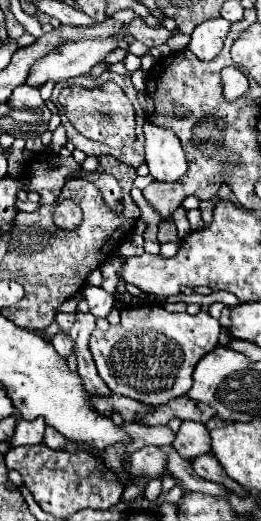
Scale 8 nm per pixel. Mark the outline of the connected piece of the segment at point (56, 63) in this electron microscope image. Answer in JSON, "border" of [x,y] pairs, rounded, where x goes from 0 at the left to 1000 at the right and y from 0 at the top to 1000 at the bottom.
{"border":[[[483,56],[414,75],[314,75],[245,83],[115,129],[92,163],[161,167],[184,155],[215,159],[268,148],[330,144],[352,125],[406,109],[414,98],[444,94],[444,79],[475,75],[475,67]]]}

